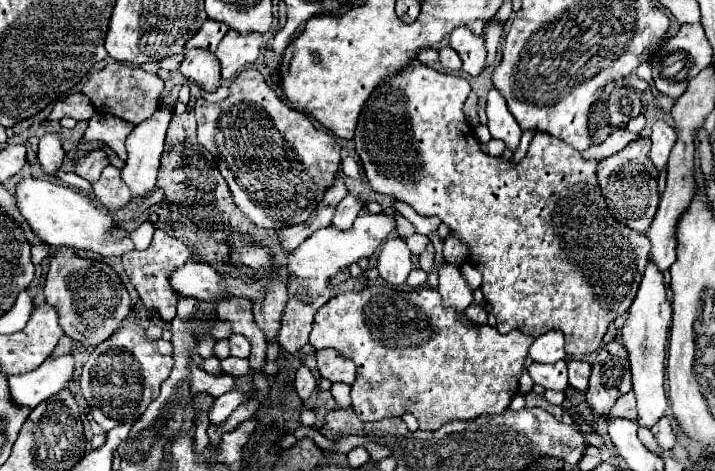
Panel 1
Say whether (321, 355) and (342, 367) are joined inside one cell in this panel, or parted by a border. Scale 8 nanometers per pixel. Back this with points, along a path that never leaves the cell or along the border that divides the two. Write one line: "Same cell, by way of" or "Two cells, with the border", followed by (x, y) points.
Same cell, by way of (331, 361)

